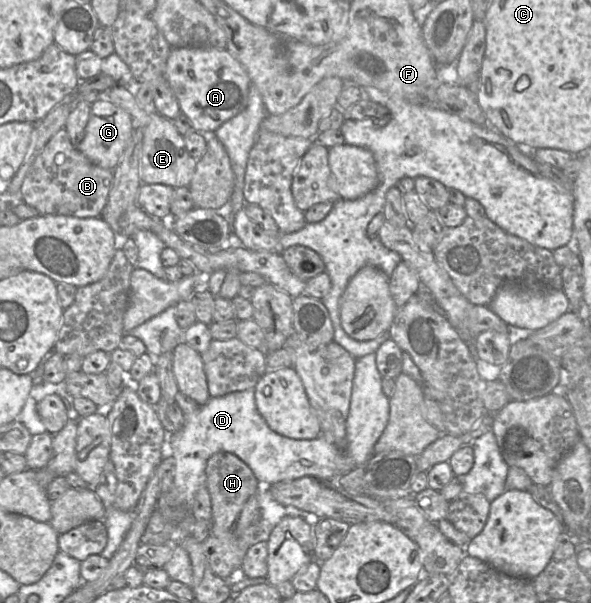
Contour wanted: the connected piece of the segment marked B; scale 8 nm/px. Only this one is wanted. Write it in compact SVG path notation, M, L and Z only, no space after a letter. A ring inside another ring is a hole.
M65 128L59 130L45 145L27 172L20 189L20 199L38 210L40 215L65 215L78 218L101 217L113 185L113 170L93 163L70 141Z

